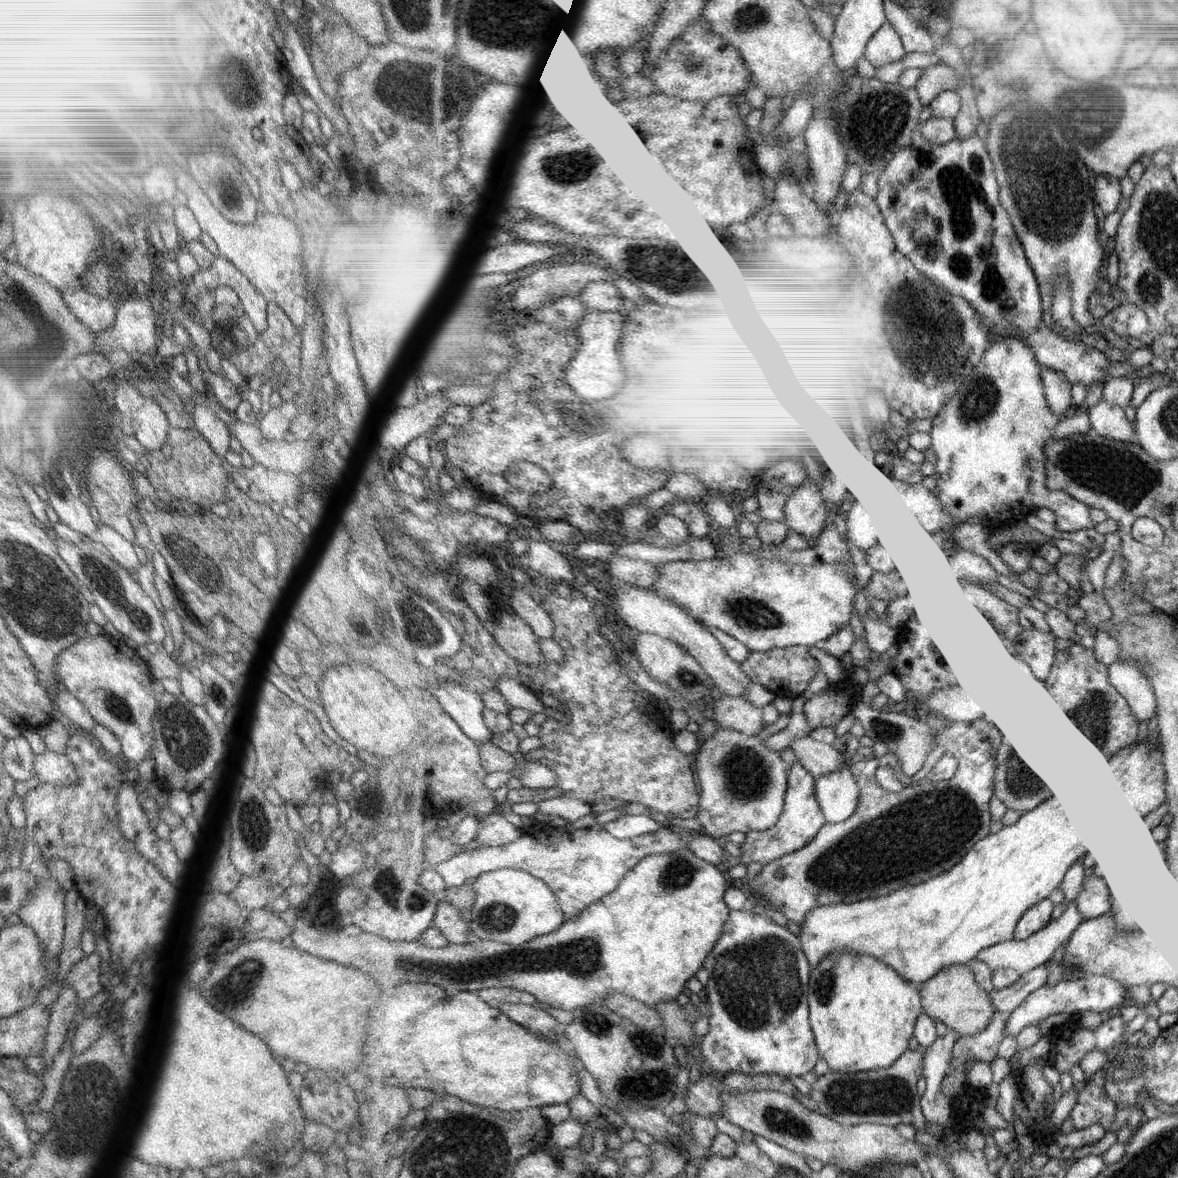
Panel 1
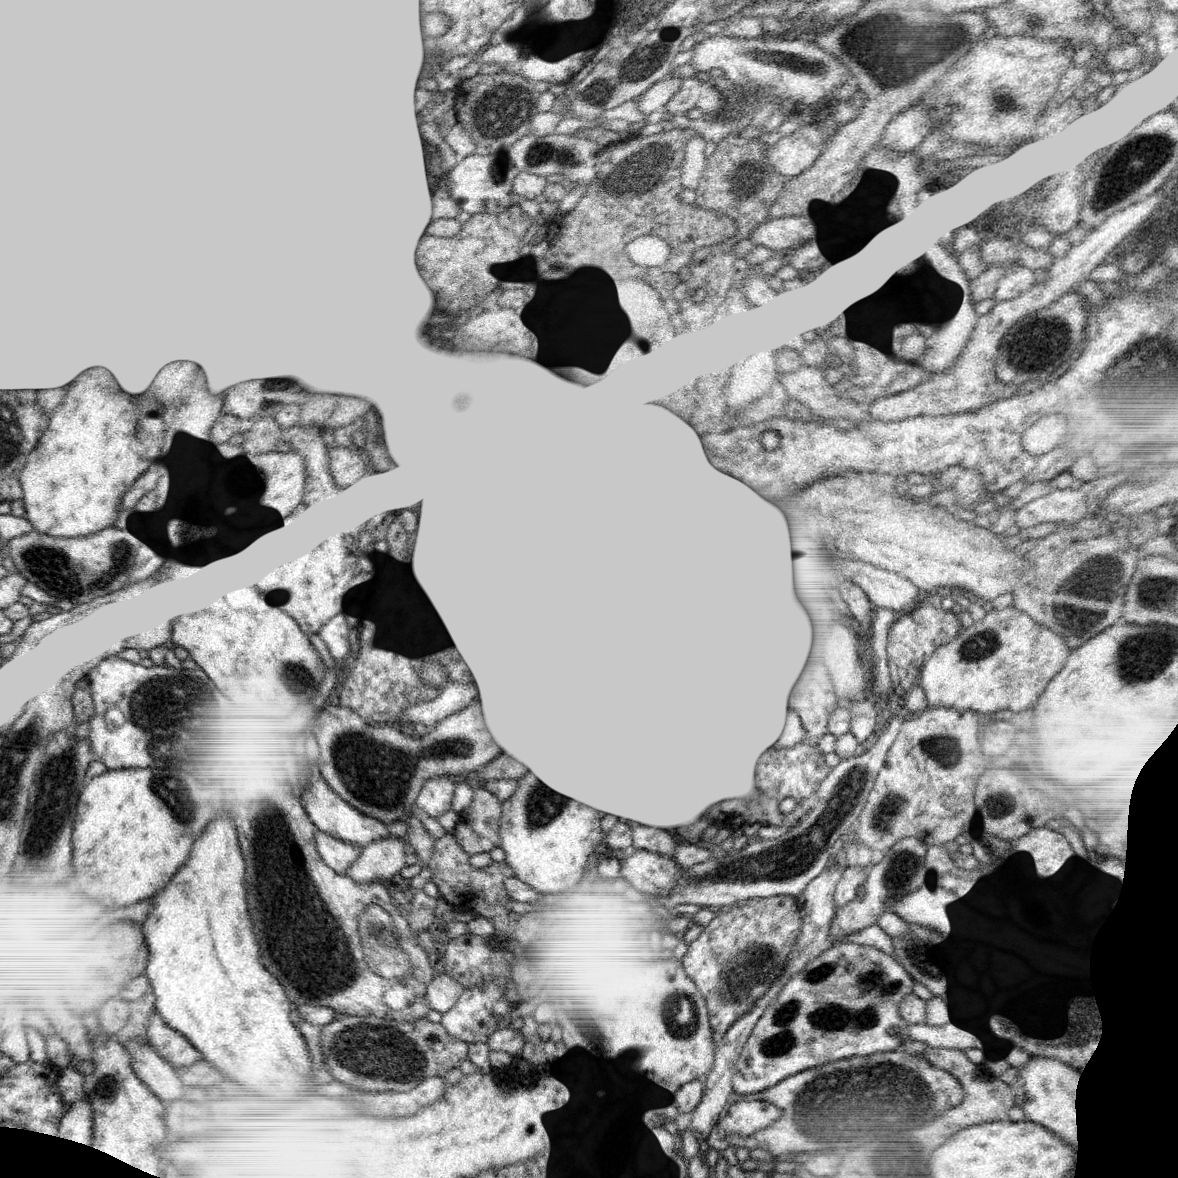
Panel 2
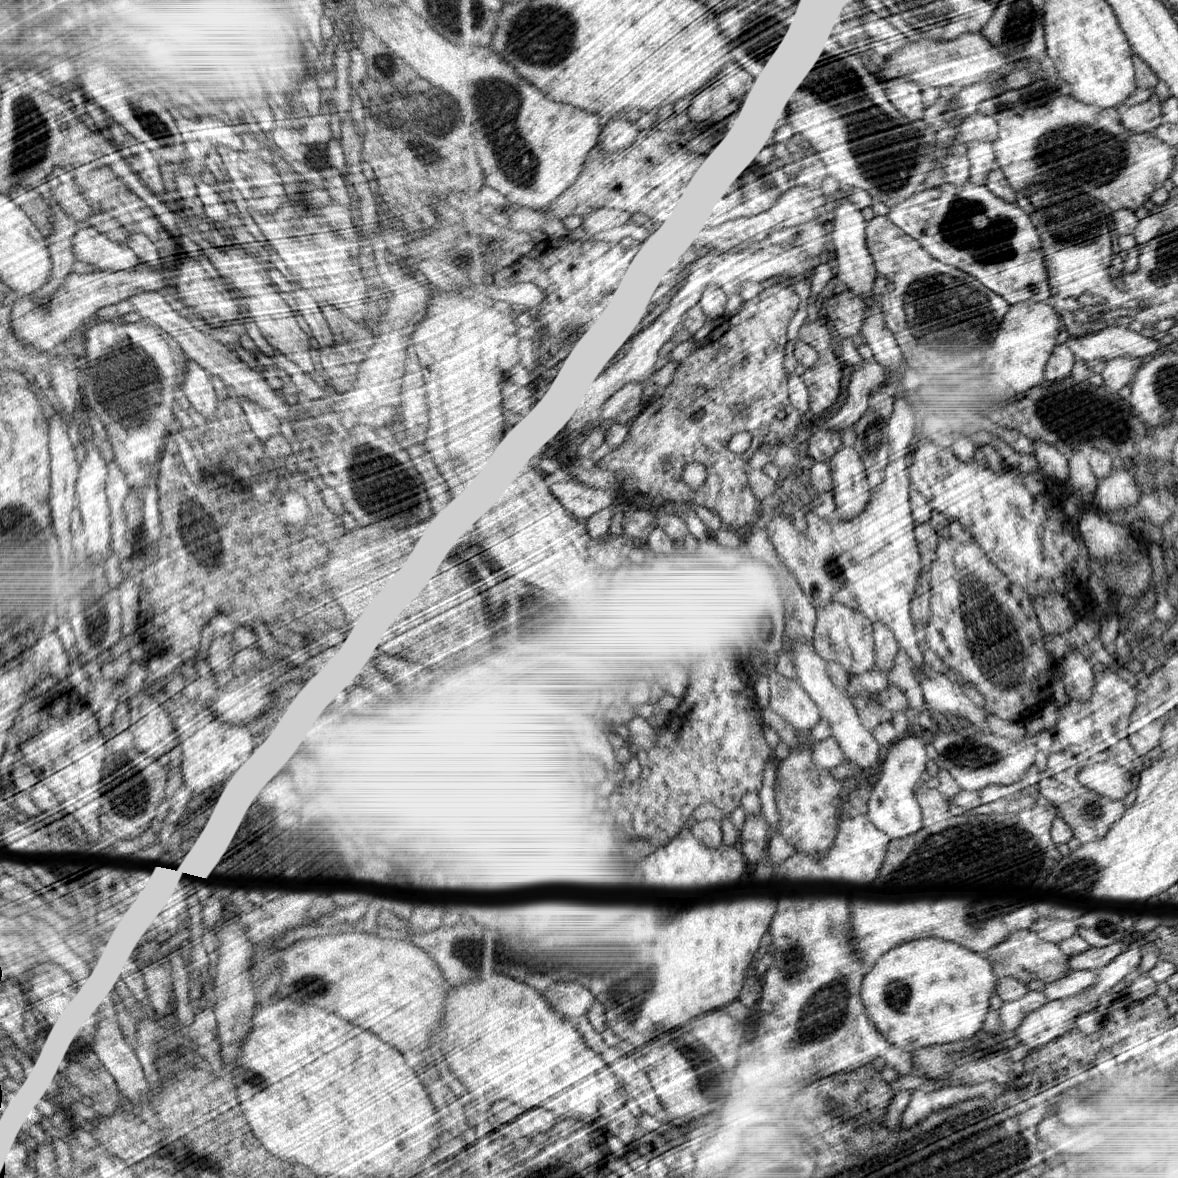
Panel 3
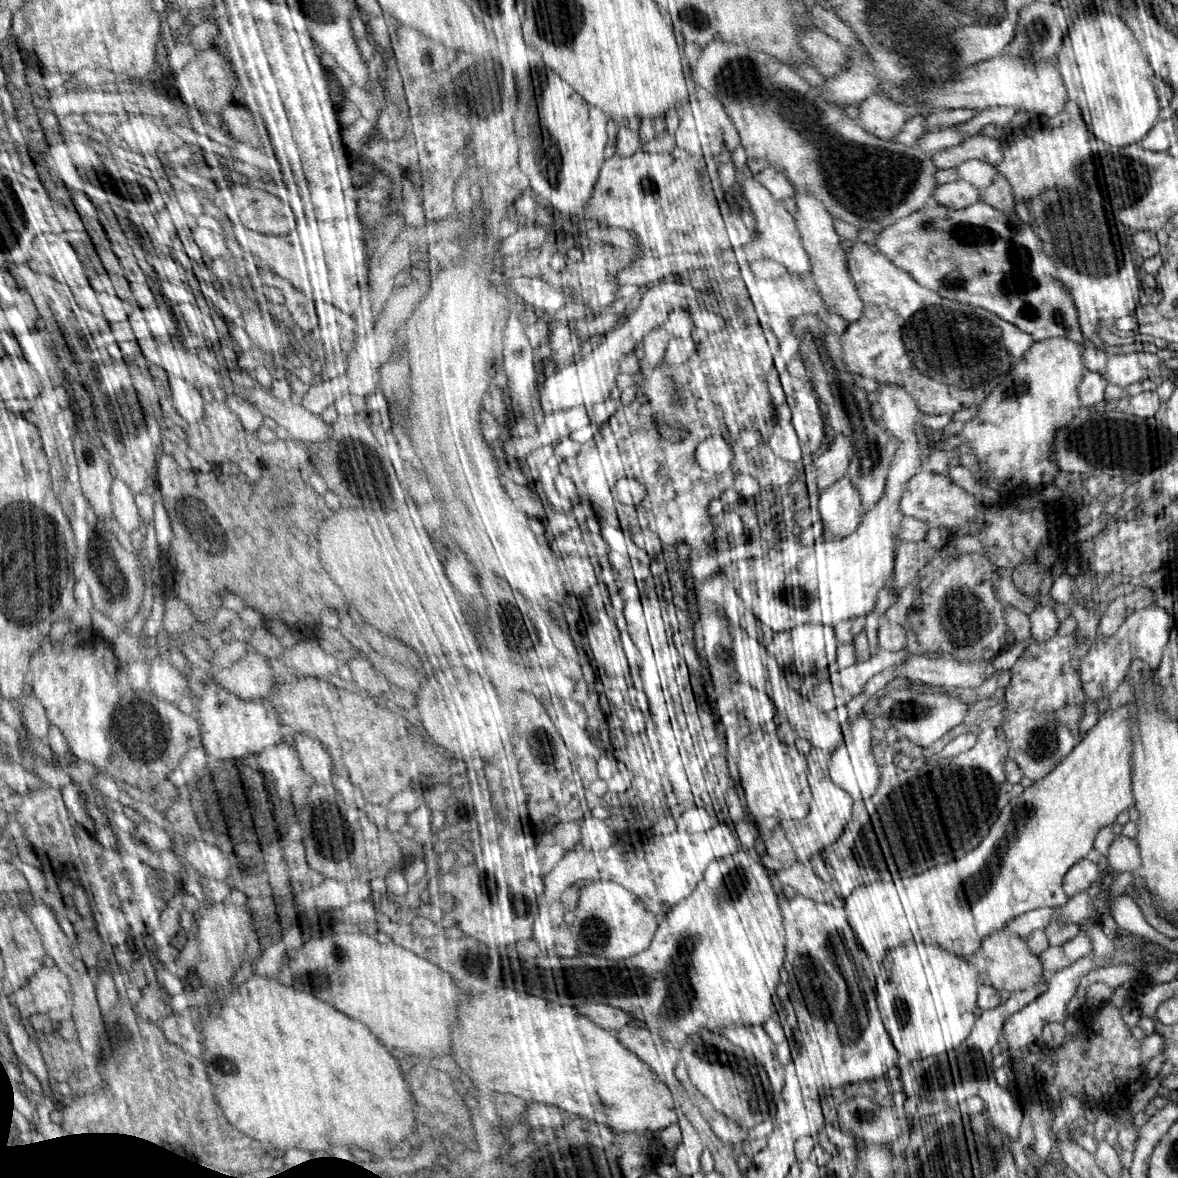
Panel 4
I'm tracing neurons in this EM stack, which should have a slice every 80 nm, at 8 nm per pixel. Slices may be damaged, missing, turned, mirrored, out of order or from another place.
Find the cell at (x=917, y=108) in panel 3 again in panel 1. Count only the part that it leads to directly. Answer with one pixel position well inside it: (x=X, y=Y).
(x=888, y=46)

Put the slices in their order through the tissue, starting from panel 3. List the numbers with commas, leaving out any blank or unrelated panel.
3, 4, 1, 2

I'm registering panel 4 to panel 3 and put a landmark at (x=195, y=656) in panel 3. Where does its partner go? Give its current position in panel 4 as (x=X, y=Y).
(x=215, y=627)

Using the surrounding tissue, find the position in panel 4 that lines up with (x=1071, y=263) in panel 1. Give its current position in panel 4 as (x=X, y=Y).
(x=1109, y=291)

